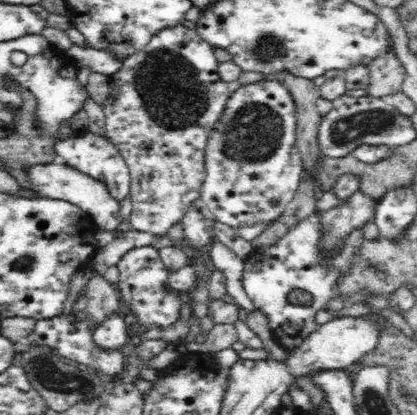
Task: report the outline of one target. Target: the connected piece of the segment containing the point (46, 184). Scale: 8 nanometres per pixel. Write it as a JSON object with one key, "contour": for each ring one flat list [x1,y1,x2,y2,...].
{"contour":[[68,163,37,164,27,168,28,182,32,191,48,199,66,200,78,206,95,225,105,231,116,231,123,222,120,216,120,202,108,193,104,182,76,170]]}

